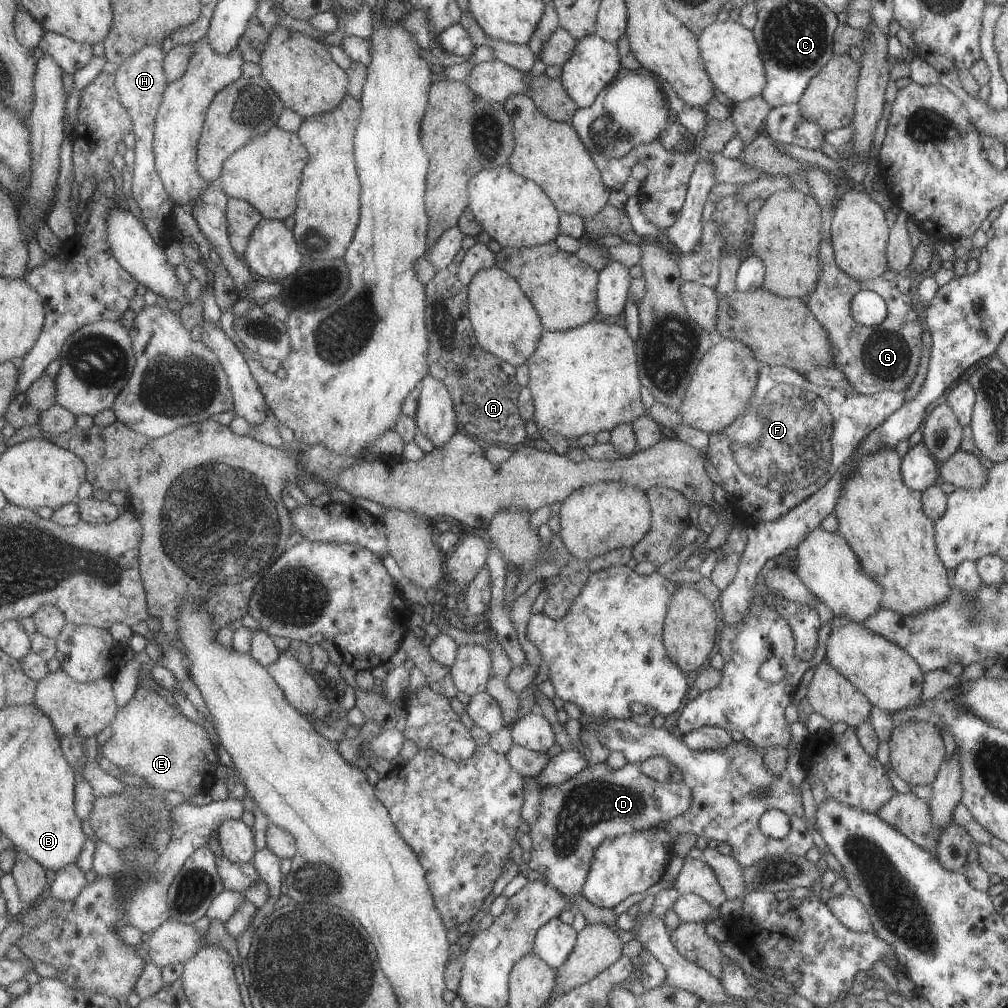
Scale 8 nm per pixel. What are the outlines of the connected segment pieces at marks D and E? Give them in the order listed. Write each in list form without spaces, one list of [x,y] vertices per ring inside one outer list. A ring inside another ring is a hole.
[[[604,762],[585,766],[560,785],[541,787],[539,816],[529,825],[530,859],[524,867],[542,874],[566,898],[582,891],[594,848],[607,837],[651,831],[690,806],[690,788],[681,780],[660,783],[645,776],[638,763],[609,768]]]
[[[140,685],[135,696],[117,713],[112,722],[112,735],[99,749],[99,756],[106,758],[120,768],[121,772],[129,775],[138,775],[144,781],[161,791],[175,790],[180,792],[187,800],[198,794],[211,792],[211,788],[217,784],[217,768],[219,752],[213,747],[213,742],[207,734],[207,730],[200,724],[192,722],[179,711],[179,708],[171,706],[157,690],[148,685]]]

